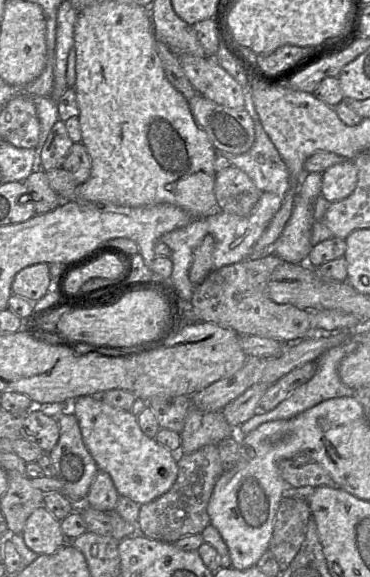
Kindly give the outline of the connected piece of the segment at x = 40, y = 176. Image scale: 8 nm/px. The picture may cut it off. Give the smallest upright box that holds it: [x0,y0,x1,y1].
[24,171,62,214]

